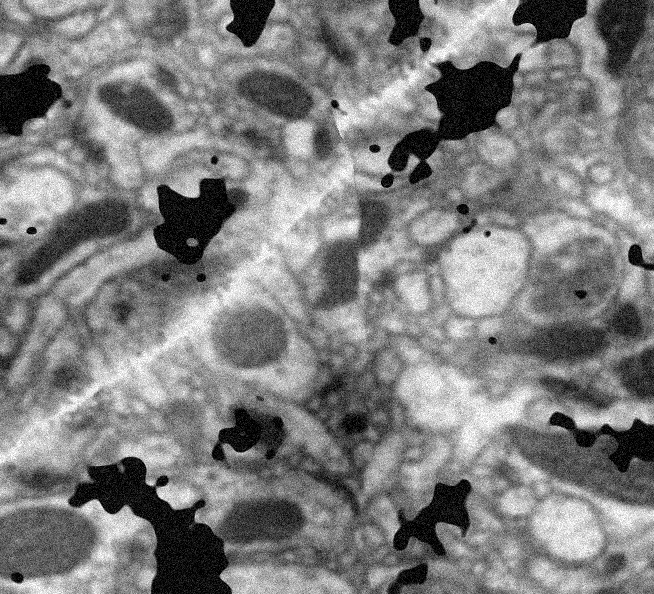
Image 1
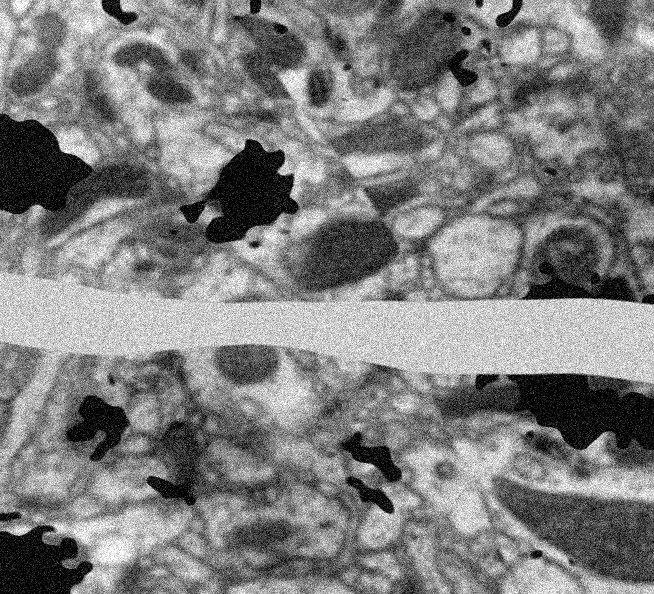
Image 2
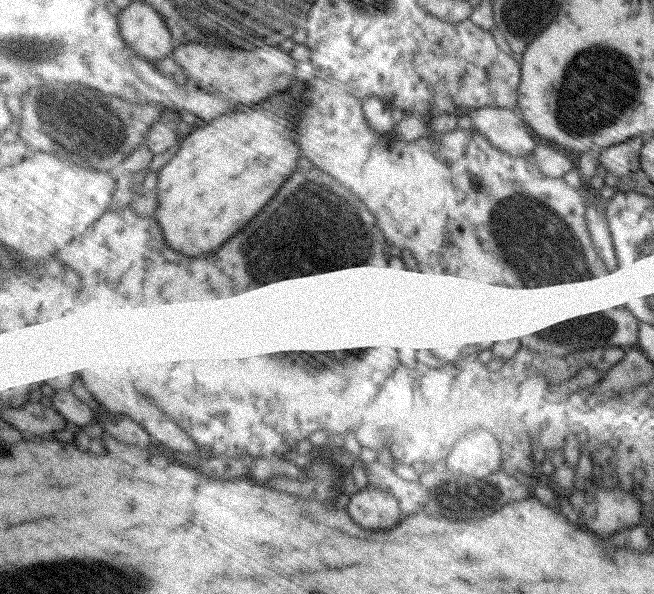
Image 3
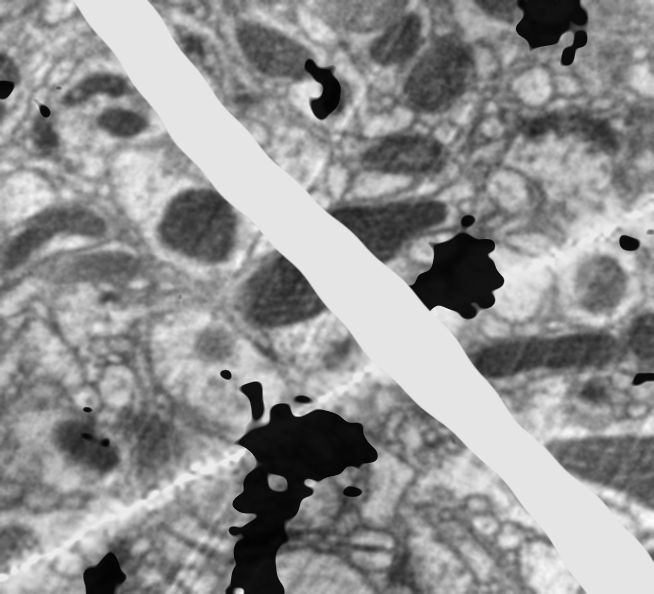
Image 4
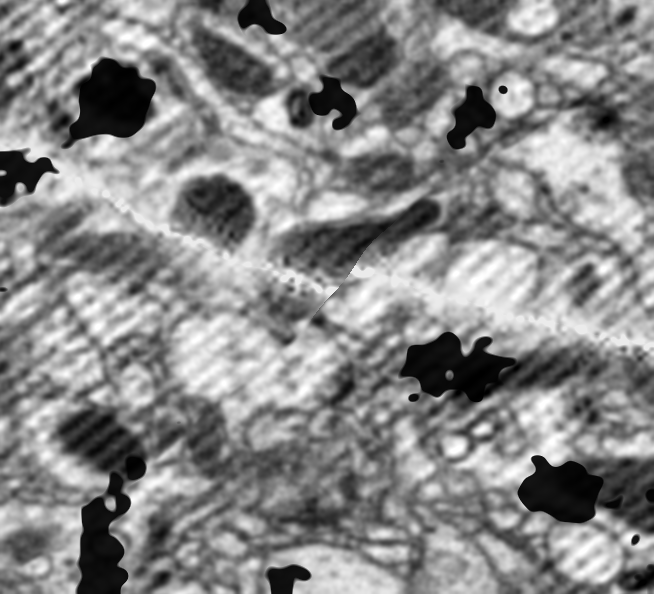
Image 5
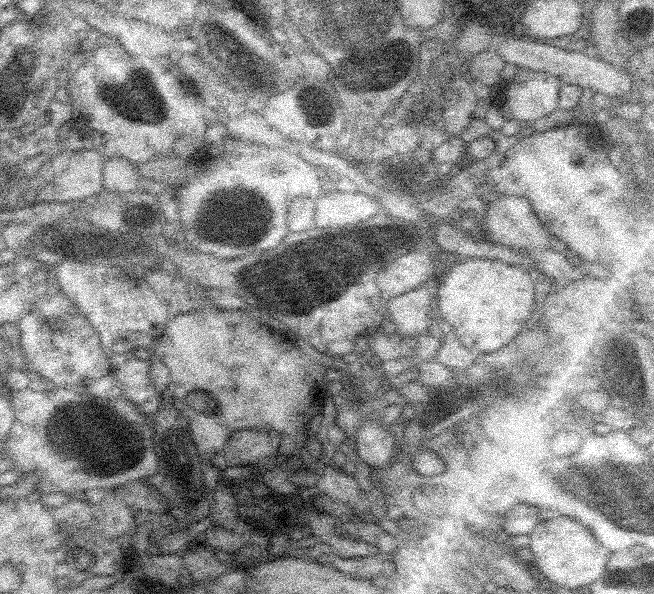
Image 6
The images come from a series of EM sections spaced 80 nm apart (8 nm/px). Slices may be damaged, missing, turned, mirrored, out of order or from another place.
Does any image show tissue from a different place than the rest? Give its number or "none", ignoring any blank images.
3

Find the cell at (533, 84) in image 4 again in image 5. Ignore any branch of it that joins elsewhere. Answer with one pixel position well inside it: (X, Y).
(513, 95)

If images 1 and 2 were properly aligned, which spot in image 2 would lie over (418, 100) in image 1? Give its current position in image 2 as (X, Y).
(407, 104)

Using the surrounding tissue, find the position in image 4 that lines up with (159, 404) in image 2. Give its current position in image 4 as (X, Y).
(129, 378)

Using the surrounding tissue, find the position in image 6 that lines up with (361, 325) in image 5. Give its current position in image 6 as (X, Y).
(332, 341)

